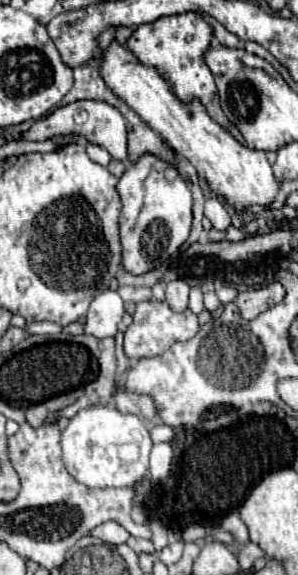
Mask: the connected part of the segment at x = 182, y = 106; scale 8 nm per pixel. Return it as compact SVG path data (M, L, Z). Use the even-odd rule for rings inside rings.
M112 41L102 55L96 55L96 61L98 73L112 89L112 93L126 101L126 105L136 111L150 129L160 133L178 155L188 159L196 167L198 175L210 185L210 189L226 197L226 201L232 203L236 209L244 209L250 205L266 207L274 201L280 183L272 175L266 153L250 149L246 143L236 141L222 125L218 125L208 115L200 99L178 99L170 87L170 81L162 77L156 67L142 65L130 53L130 49L126 45L120 45L118 41Z

